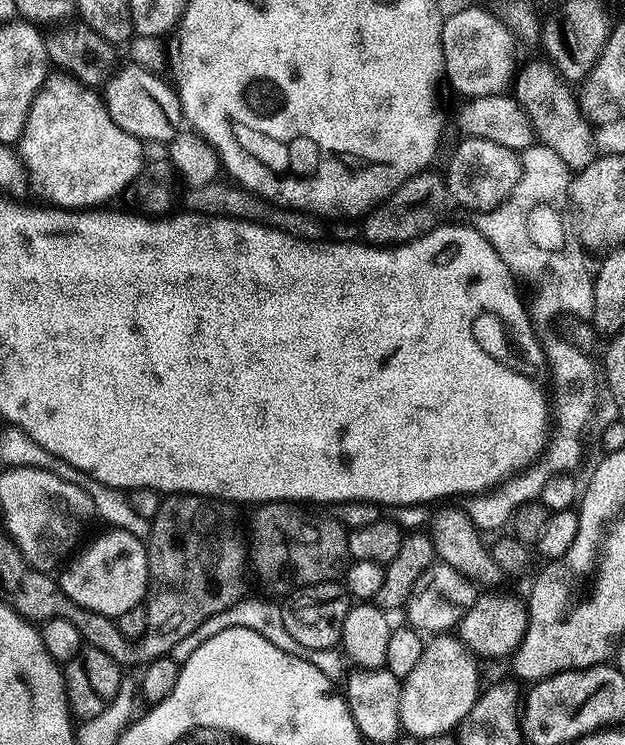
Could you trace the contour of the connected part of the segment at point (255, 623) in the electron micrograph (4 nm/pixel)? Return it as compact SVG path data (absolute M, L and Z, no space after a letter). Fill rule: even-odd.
M251 598L238 601L234 606L222 610L222 614L214 614L210 618L206 618L206 622L202 622L202 626L198 626L198 630L194 630L194 634L186 634L186 638L182 638L182 642L178 642L178 646L174 646L170 655L179 662L186 661L190 658L190 654L194 654L194 650L198 650L198 646L202 646L202 642L206 642L206 638L214 638L214 634L222 634L222 630L231 628L245 628L262 634L262 638L266 638L266 642L274 642L274 646L278 646L278 650L286 650L290 654L300 656L306 662L318 666L318 670L322 670L322 674L326 674L328 679L333 682L339 681L345 675L346 660L336 648L310 650L310 646L302 646L302 642L294 642L294 638L290 638L290 630L286 630L286 626L282 622L281 605L279 603L267 604L264 600L251 600Z

